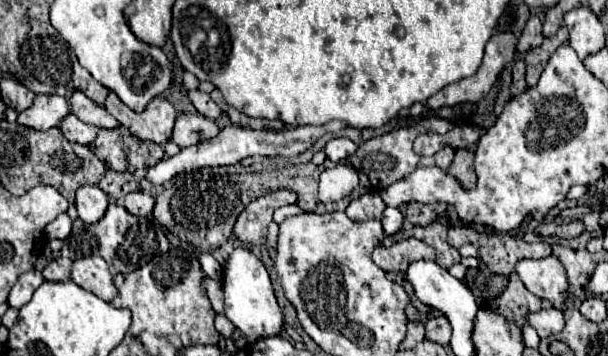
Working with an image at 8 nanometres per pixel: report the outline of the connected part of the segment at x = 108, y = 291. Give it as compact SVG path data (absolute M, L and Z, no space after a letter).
M88 256L76 260L72 264L72 280L80 288L94 292L106 302L110 302L118 294L116 286L112 284L112 276L108 272L108 264L100 256Z

